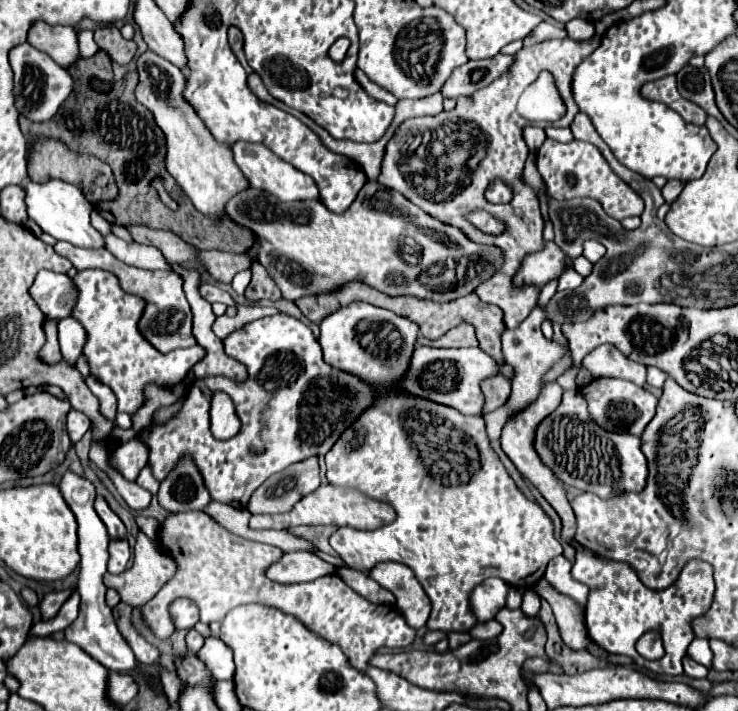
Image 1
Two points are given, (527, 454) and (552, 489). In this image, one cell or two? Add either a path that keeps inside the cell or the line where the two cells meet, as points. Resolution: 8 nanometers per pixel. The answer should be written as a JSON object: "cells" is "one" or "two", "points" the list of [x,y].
{"cells":"one","points":[[540,472]]}

